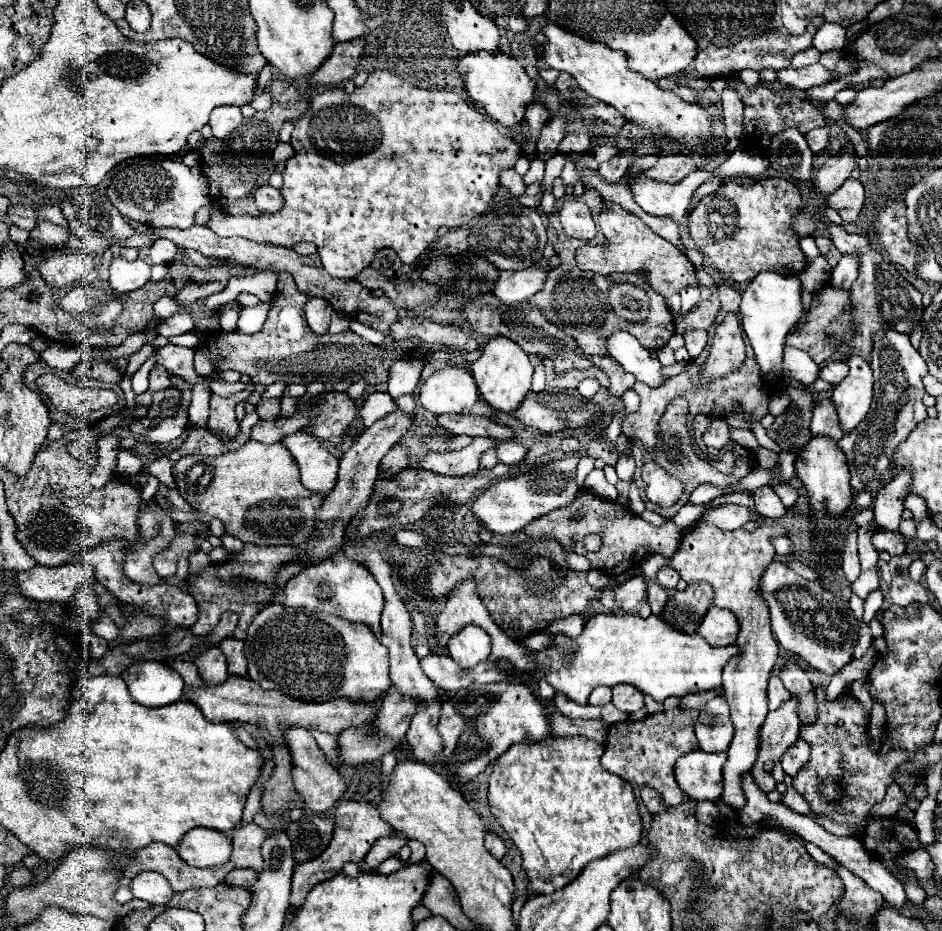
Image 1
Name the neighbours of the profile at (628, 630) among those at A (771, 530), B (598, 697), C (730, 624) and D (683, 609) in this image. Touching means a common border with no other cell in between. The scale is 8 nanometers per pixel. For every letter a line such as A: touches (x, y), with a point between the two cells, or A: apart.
A: touches (728, 662)
B: touches (595, 689)
C: touches (710, 644)
D: touches (676, 628)

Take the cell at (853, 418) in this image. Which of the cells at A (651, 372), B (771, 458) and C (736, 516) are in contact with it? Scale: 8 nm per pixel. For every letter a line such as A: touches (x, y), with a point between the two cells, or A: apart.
A: apart
B: apart
C: apart

